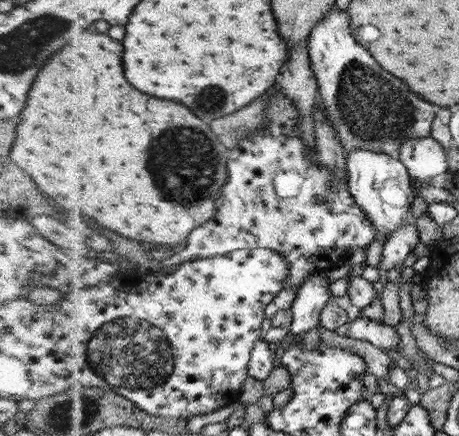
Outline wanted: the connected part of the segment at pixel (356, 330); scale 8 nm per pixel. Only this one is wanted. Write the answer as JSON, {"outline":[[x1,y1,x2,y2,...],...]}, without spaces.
{"outline":[[363,317,353,318,346,323,345,327,341,326,334,331,341,336,348,336,348,338,368,340,370,344,384,351,398,351,396,346,398,346,398,342,401,342,395,327,386,325,383,319,373,321]]}

